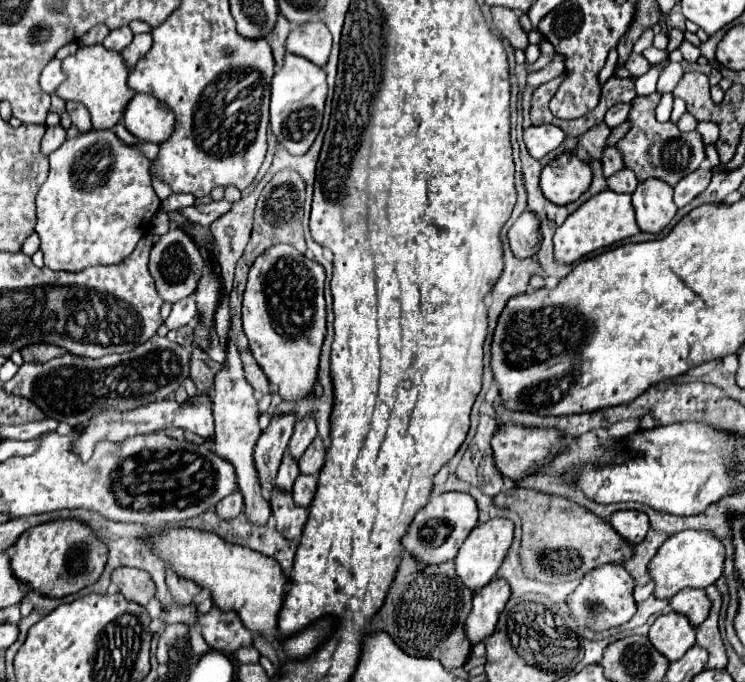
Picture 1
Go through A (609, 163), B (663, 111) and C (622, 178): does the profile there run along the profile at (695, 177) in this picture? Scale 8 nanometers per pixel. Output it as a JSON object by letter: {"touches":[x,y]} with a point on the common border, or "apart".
{"A":"apart","B":"apart","C":"apart"}

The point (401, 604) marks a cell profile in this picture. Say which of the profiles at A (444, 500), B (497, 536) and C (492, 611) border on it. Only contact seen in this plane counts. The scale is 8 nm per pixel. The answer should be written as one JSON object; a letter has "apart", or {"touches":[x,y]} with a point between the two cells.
{"A":{"touches":[426,562]},"B":{"touches":[461,579]},"C":{"touches":[465,619]}}

